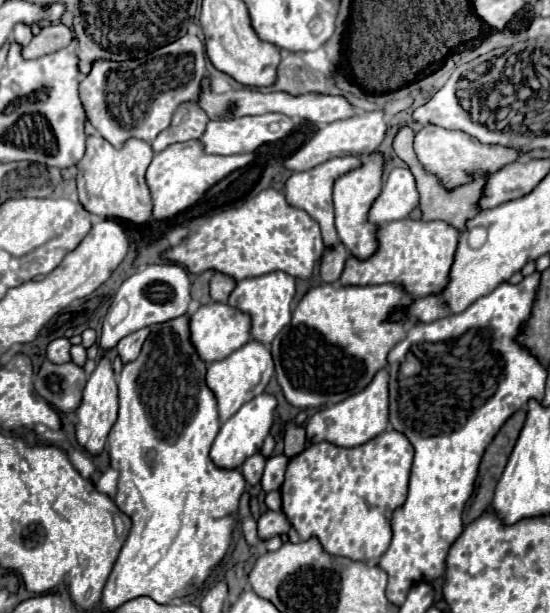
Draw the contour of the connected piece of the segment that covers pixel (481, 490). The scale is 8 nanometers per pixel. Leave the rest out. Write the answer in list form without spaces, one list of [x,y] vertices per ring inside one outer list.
[[[525,408],[517,410],[499,430],[495,440],[487,446],[481,466],[479,466],[479,486],[475,492],[475,498],[469,504],[469,510],[463,512],[463,522],[469,524],[473,522],[479,514],[489,510],[493,494],[495,494],[495,484],[499,482],[499,476],[503,474],[503,468],[509,460],[509,454],[515,446],[515,440],[523,428],[525,422]]]

